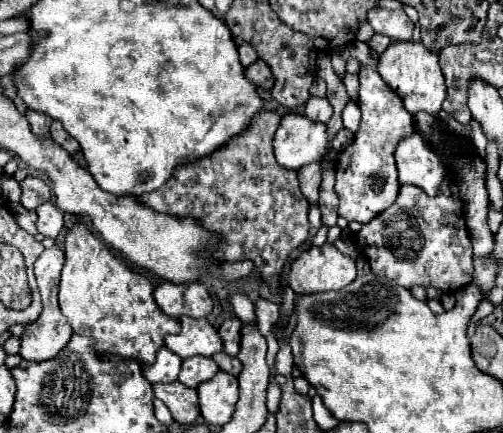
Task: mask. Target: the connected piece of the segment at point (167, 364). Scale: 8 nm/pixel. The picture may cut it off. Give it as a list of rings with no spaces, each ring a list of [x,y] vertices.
[[[162,348],[156,356],[156,362],[150,366],[142,366],[144,376],[156,384],[156,382],[176,382],[182,368],[182,358],[166,348]]]

